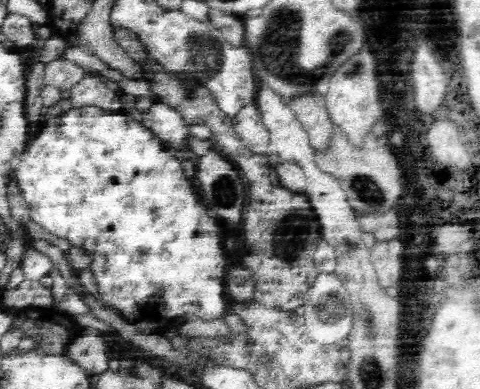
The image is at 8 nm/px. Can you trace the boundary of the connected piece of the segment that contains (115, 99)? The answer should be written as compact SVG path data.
M89 72L82 81L78 81L78 83L70 89L69 99L73 108L96 106L102 111L122 112L120 95L113 93L112 90L106 86L106 83L100 80L99 74L92 72Z

